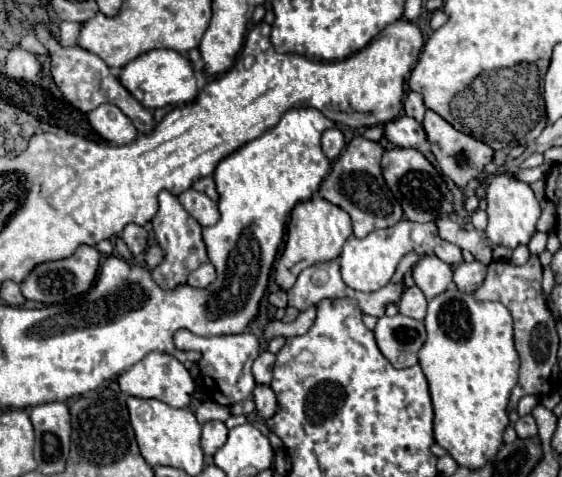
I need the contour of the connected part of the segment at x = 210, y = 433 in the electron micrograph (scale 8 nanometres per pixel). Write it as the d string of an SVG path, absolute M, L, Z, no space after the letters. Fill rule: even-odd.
M206 422L202 426L202 450L208 456L214 456L216 450L226 442L228 428L224 422Z

